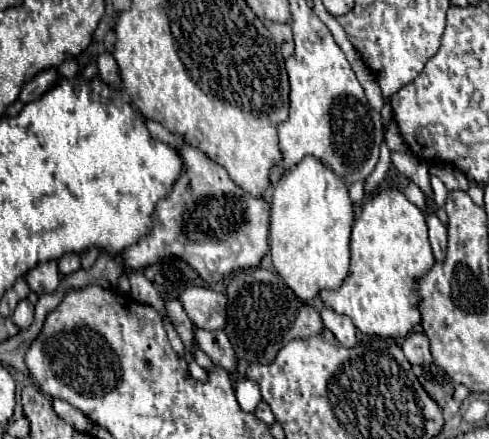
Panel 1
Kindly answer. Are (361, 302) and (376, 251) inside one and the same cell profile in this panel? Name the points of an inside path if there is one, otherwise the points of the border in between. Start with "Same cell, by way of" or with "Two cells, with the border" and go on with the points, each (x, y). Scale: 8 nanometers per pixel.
Same cell, by way of (369, 307), (379, 300), (387, 251)

